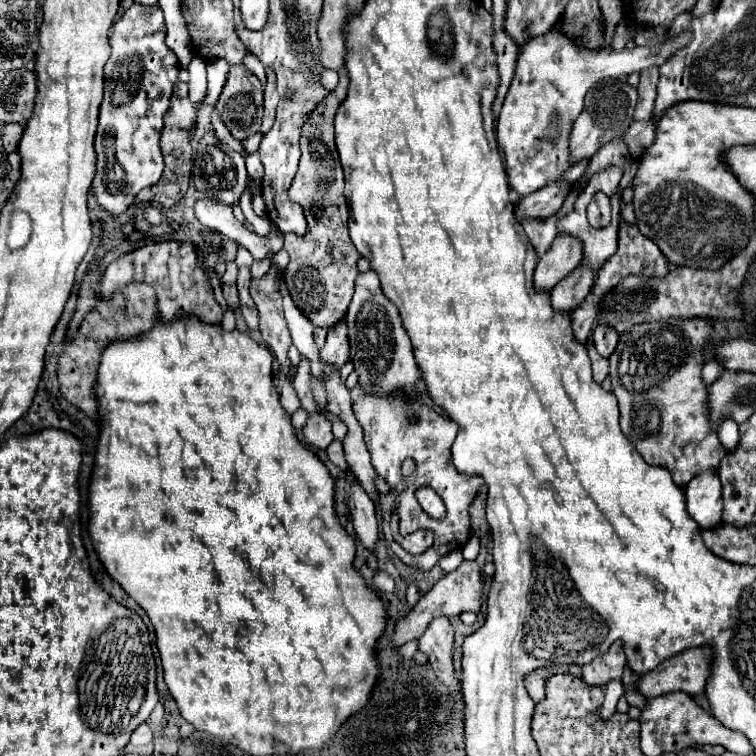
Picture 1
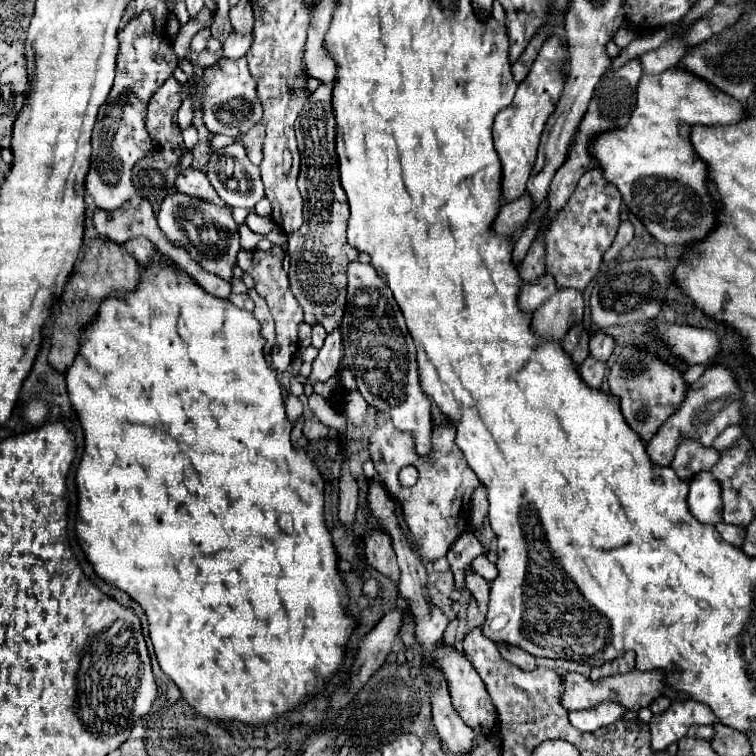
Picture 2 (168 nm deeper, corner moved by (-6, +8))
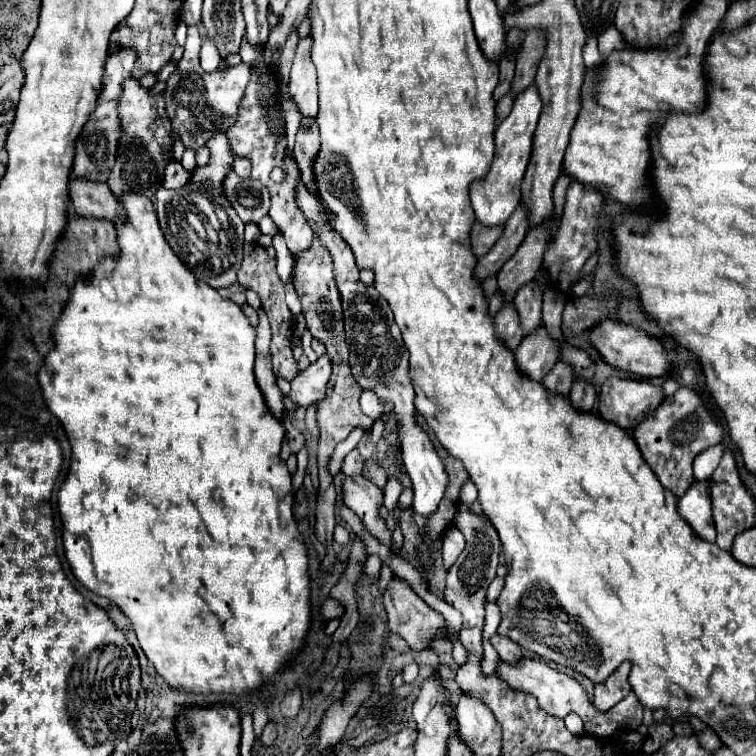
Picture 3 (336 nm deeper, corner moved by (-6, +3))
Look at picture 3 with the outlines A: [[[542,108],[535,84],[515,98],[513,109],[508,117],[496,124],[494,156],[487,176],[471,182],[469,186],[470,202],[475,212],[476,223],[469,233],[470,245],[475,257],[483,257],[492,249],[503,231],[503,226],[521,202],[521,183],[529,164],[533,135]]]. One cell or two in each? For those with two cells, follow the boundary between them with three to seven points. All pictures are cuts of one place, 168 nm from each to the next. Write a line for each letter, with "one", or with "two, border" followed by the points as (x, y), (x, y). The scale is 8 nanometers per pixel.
A: two, border (476, 222), (484, 226), (502, 226)

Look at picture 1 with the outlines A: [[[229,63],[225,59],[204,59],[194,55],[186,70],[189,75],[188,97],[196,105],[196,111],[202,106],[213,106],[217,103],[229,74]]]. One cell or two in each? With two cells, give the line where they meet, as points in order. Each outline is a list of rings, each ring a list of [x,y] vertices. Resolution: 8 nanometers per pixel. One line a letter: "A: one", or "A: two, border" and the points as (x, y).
A: two, border (207, 60), (205, 62), (206, 90), (197, 105)

